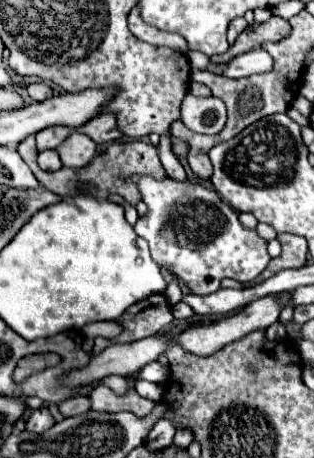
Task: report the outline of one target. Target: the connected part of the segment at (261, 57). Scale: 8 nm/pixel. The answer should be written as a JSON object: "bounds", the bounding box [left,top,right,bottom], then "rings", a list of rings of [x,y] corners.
{"bounds":[223,49,273,79],"rings":[[[253,49],[247,53],[241,53],[241,57],[233,57],[223,75],[231,77],[231,79],[239,79],[239,77],[249,77],[253,73],[265,73],[265,69],[273,67],[273,59],[263,51],[263,49]]]}

